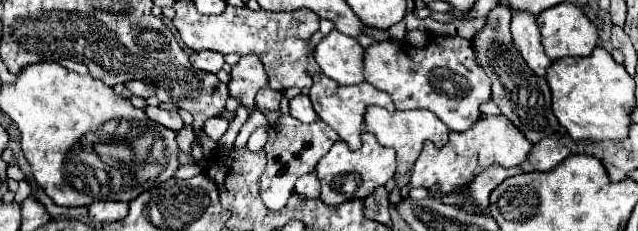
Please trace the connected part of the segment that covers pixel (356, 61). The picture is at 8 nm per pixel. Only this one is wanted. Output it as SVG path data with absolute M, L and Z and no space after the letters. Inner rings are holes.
M339 30L327 34L315 48L315 58L321 72L337 84L361 84L365 80L363 54L365 48L353 36Z

